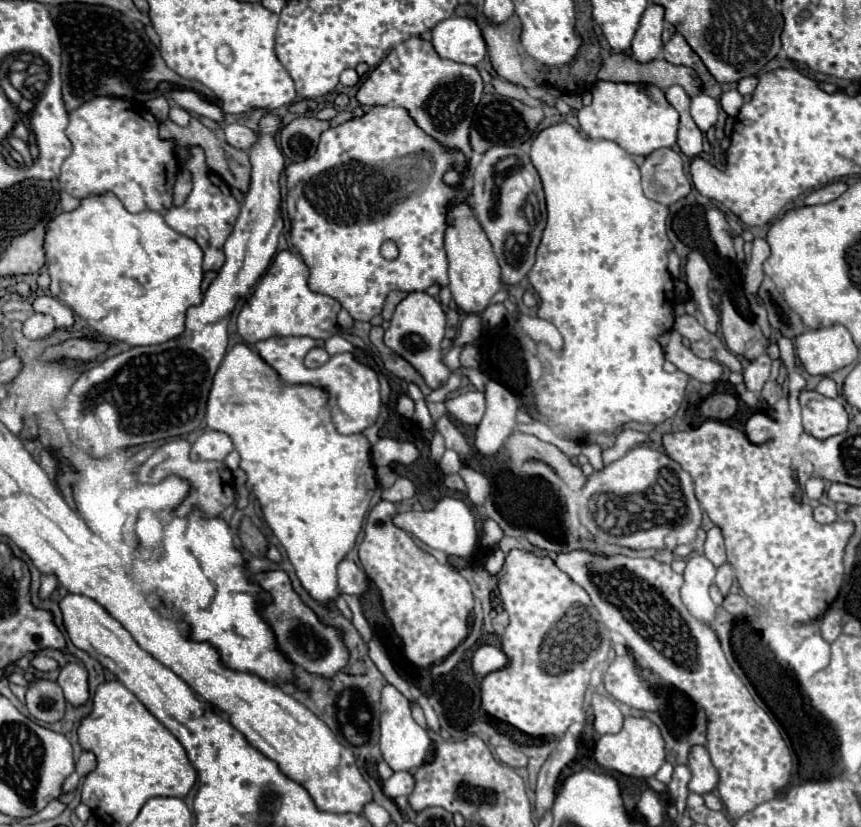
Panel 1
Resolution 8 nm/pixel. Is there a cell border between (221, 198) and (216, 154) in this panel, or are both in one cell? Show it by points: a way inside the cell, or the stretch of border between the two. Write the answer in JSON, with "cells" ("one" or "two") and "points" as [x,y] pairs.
{"cells":"two","points":[[183,167],[187,157],[186,149],[192,145],[199,145],[204,150],[206,163],[210,171],[218,174],[234,191]]}

